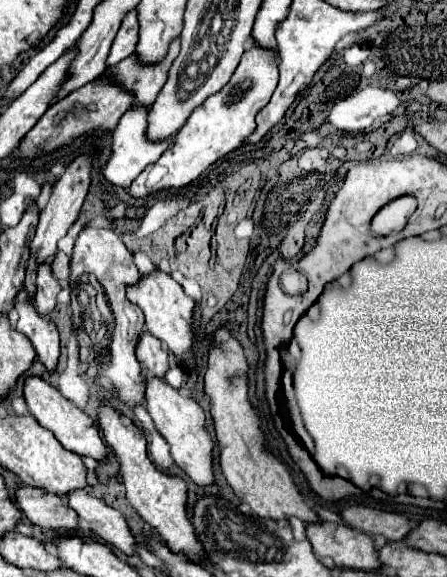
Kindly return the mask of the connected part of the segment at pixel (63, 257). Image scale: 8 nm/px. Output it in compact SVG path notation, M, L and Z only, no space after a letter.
M58 251L56 253L56 257L52 259L52 275L60 281L60 279L66 279L68 275L70 275L70 259L68 259L68 255L66 253L62 253L62 251Z

